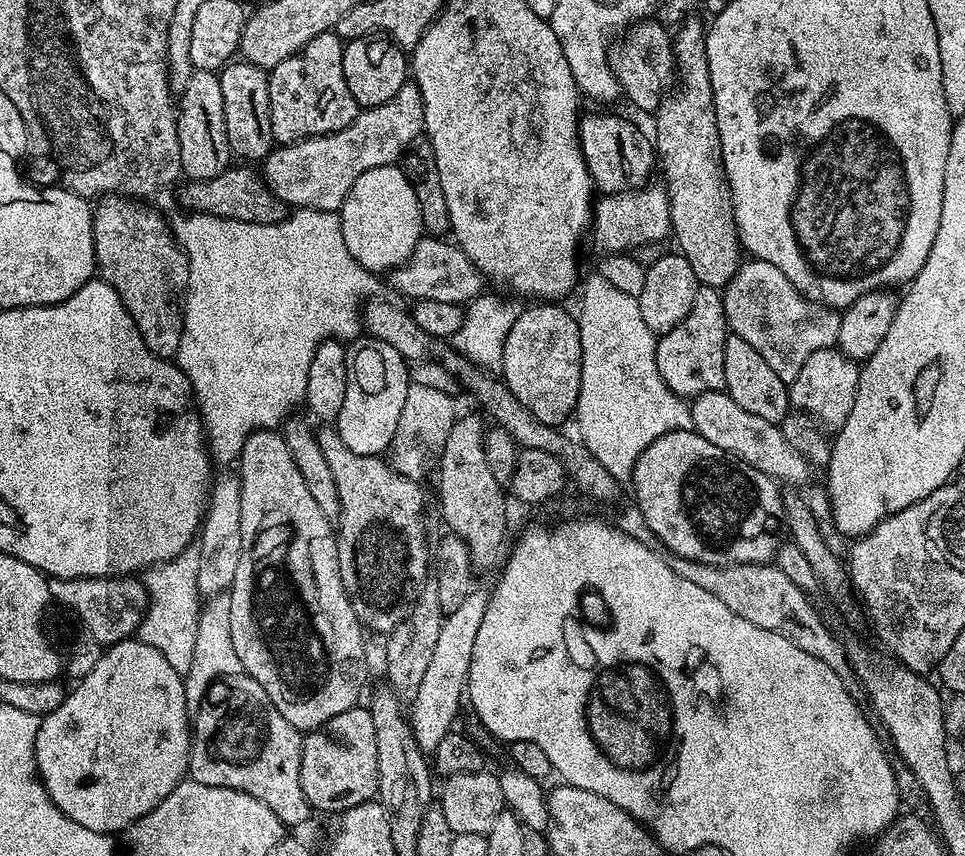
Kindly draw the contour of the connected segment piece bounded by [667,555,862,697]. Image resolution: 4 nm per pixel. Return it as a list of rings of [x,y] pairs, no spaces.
[[[669,555],[667,562],[674,574],[682,574],[682,578],[694,582],[694,586],[702,586],[702,590],[714,594],[718,602],[726,602],[726,606],[730,606],[734,614],[746,618],[746,622],[754,622],[754,626],[762,626],[762,630],[774,630],[774,634],[790,638],[790,642],[794,642],[798,650],[806,650],[806,654],[814,654],[814,658],[826,662],[826,666],[830,666],[830,670],[834,670],[834,674],[842,678],[842,686],[846,686],[849,694],[855,697],[861,695],[861,682],[847,658],[845,641],[841,638],[839,640],[824,625],[811,597],[790,582],[790,578],[786,578],[786,574],[782,574],[775,563],[717,566],[674,555]]]

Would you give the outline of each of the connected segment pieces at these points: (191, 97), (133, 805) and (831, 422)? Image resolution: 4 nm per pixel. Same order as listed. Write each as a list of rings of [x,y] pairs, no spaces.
[[[193,70],[186,90],[179,93],[178,111],[178,150],[180,170],[189,181],[218,178],[232,163],[232,147],[226,138],[226,114],[222,110],[222,86],[220,77],[214,72]]]
[[[129,638],[104,650],[94,668],[75,685],[76,689],[73,692],[71,689],[65,695],[62,706],[43,716],[36,739],[36,770],[54,806],[58,806],[58,810],[62,810],[66,818],[78,822],[78,826],[86,826],[86,830],[118,834],[138,818],[154,810],[154,806],[158,806],[158,802],[162,802],[162,798],[166,798],[166,794],[170,794],[170,790],[174,790],[174,786],[185,779],[189,771],[188,759],[192,757],[192,729],[184,693],[184,679],[178,670],[174,670],[174,666],[170,666],[170,662],[166,662],[166,658],[162,658],[158,650],[154,650],[154,646],[142,643],[139,638]]]
[[[837,347],[814,350],[814,354],[802,362],[798,378],[794,378],[794,382],[788,385],[789,405],[813,416],[825,429],[839,430],[846,418],[850,418],[850,410],[854,410],[860,370],[861,365],[842,354]]]

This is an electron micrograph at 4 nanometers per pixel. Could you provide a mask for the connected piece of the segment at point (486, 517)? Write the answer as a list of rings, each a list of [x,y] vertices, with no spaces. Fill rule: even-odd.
[[[461,415],[447,435],[438,465],[440,512],[448,523],[447,531],[461,536],[466,542],[473,569],[477,573],[495,573],[506,556],[504,539],[508,536],[508,504],[504,501],[505,489],[494,478],[490,462],[486,460],[485,431],[486,424],[478,417]]]

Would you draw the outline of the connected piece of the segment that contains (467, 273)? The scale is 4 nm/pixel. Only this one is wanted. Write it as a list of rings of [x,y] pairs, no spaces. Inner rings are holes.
[[[431,234],[425,235],[408,261],[392,269],[390,279],[393,286],[402,295],[409,296],[409,301],[433,300],[464,306],[485,291],[485,278],[476,269],[474,262],[470,262],[470,258],[455,243],[447,244],[446,241]]]

